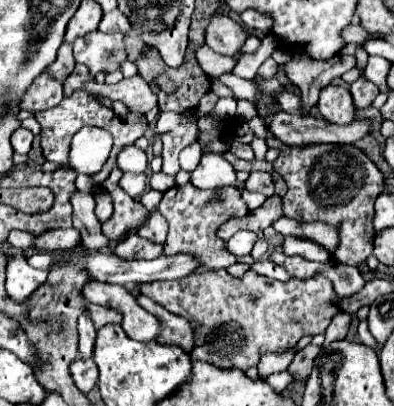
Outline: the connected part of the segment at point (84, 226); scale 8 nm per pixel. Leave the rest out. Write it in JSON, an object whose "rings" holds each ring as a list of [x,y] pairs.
{"rings":[[[77,192],[71,198],[73,204],[73,228],[81,234],[81,246],[87,250],[113,252],[109,248],[109,240],[101,234],[101,222],[95,216],[95,200],[89,192]]]}

